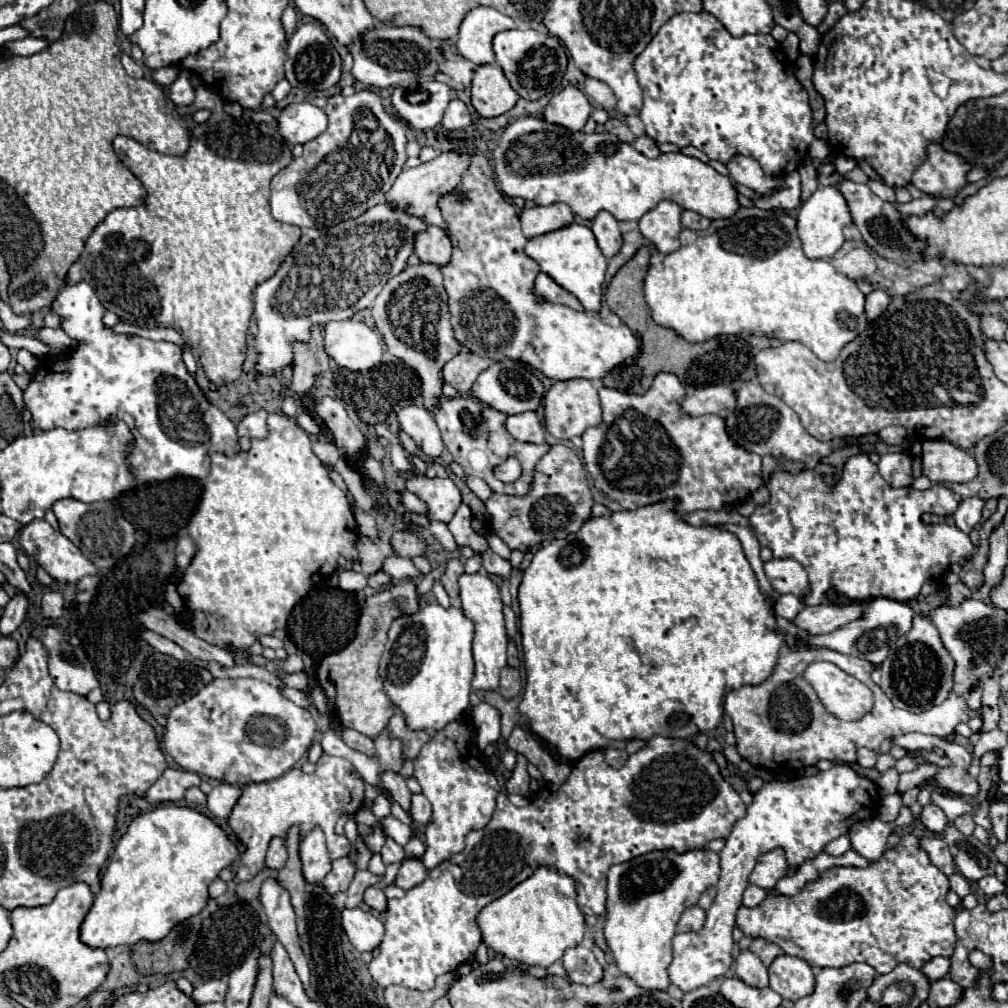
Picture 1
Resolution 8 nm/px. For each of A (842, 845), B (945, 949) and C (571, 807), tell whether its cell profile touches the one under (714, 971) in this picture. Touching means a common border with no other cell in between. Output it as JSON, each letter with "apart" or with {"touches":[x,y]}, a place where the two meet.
{"A":{"touches":[833,840]},"B":{"touches":[735,916]},"C":{"touches":[735,822]}}

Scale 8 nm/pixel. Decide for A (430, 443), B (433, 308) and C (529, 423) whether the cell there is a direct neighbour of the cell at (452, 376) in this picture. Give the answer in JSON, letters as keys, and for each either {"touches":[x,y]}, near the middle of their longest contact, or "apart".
{"A":"apart","B":{"touches":[446,362]},"C":"apart"}

